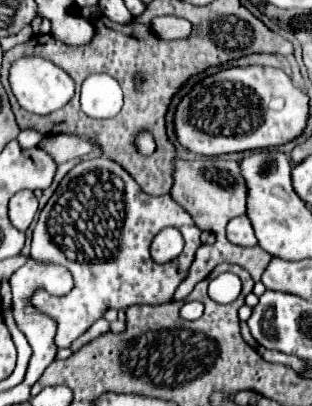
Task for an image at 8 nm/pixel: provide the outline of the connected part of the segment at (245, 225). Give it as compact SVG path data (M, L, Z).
M238 216L238 218L230 220L226 232L228 232L228 240L238 246L256 246L258 244L254 230L252 230L252 224L246 216Z

